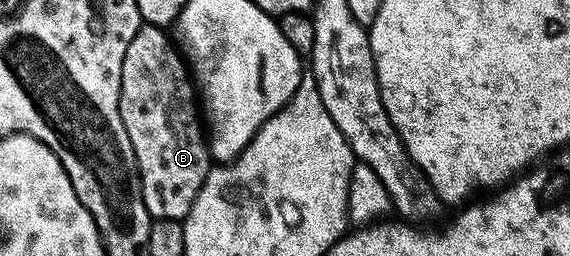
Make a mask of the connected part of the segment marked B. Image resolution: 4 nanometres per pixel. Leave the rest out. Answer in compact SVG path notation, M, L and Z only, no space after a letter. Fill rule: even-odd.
M142 24L123 55L119 115L135 151L150 218L184 222L211 168L209 143L190 66L160 25Z

